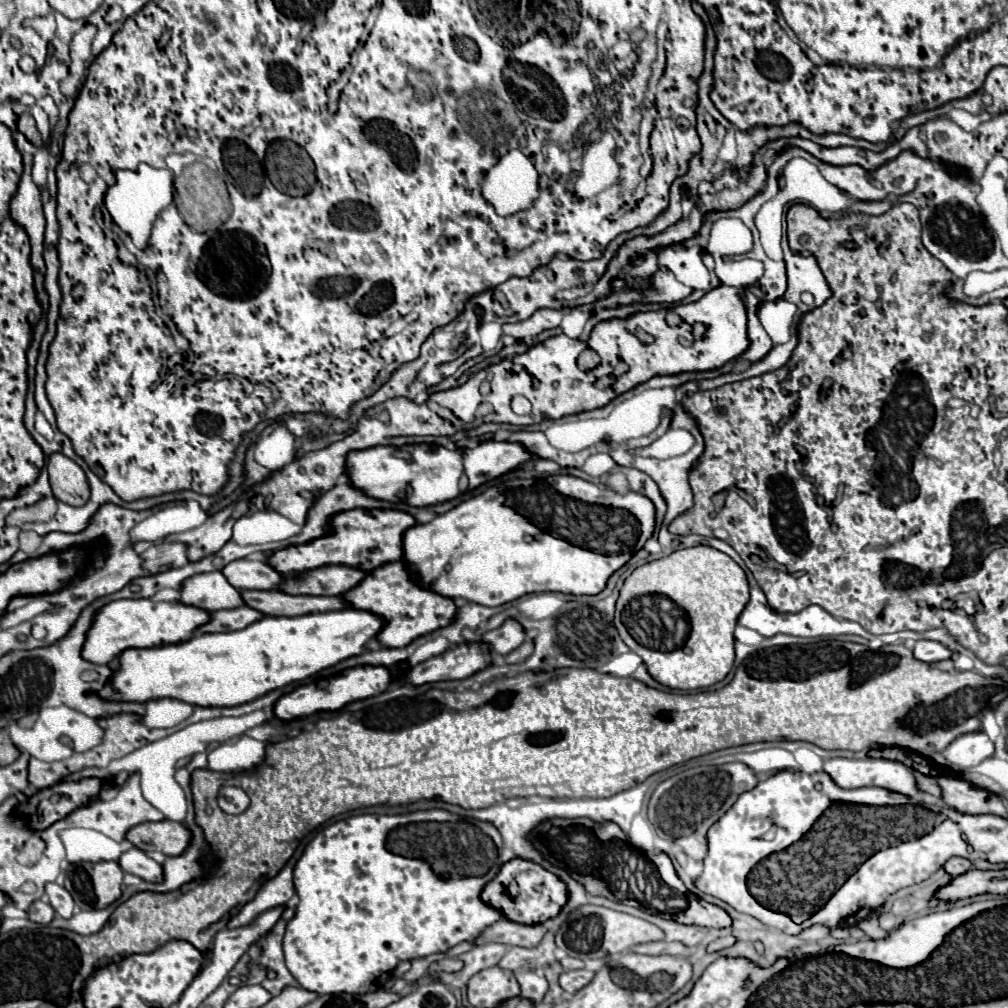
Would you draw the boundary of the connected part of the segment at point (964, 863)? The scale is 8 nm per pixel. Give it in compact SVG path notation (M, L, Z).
M950 858L946 864L944 864L944 870L950 874L950 876L960 876L964 872L968 872L972 868L970 860L966 858Z

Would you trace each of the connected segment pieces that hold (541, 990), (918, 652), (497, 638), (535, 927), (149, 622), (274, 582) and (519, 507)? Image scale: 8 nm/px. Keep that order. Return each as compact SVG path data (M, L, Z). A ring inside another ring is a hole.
M516 972L516 980L520 984L520 996L530 998L536 1004L544 998L544 994L548 990L546 978L538 972Z
M918 640L914 646L914 656L924 662L940 662L954 656L954 650L946 648L942 642L936 640Z
M508 618L500 628L490 630L482 636L484 642L490 644L494 654L508 654L514 648L518 648L526 638L524 628L520 626L520 622L516 622L514 618Z
M500 918L496 924L486 928L474 942L486 944L486 942L500 942L500 944L512 944L512 946L524 946L534 948L540 944L548 928L544 924L518 924L508 918Z
M148 598L112 600L94 614L94 622L86 632L82 658L94 664L112 664L126 648L156 648L192 638L194 630L208 620L208 612L180 602L152 602Z
M234 560L220 570L226 580L236 590L268 590L278 588L284 580L272 566L266 562L250 562L250 560Z
M554 474L530 480L516 478L490 486L428 524L410 526L402 536L402 556L408 572L422 588L446 598L464 598L480 606L500 606L530 592L598 594L604 590L608 578L644 546L652 532L654 508L646 496L638 492L616 494L570 474ZM606 542L614 544L616 552L606 554L602 550Z

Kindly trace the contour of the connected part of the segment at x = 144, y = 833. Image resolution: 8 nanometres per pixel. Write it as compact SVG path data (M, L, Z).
M160 820L160 822L144 822L130 828L126 832L126 840L130 840L136 848L144 852L158 850L166 856L178 856L188 846L190 832L180 822Z

